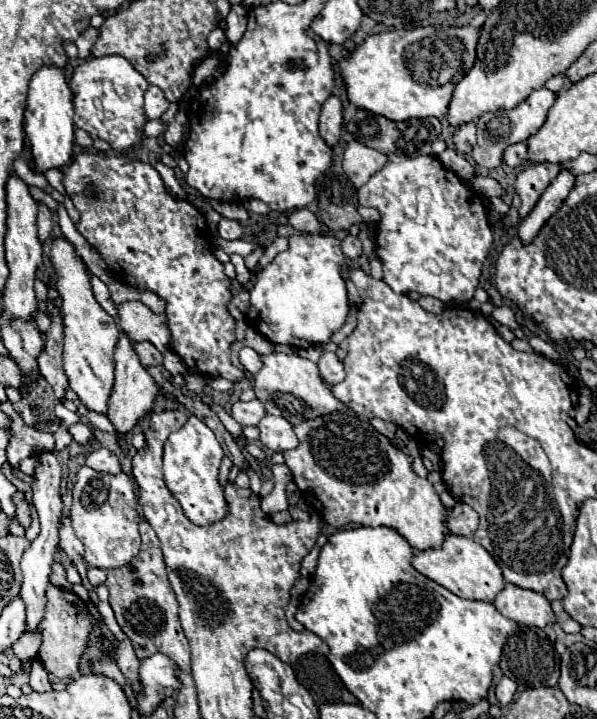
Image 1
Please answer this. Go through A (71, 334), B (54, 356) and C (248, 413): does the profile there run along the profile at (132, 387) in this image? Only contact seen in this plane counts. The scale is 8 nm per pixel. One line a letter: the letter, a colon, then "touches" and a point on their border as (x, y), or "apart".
A: touches (114, 373)
B: apart
C: apart

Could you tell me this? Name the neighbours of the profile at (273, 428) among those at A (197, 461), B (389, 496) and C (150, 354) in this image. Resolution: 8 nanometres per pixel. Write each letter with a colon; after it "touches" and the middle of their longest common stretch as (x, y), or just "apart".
A: apart
B: touches (297, 439)
C: apart

